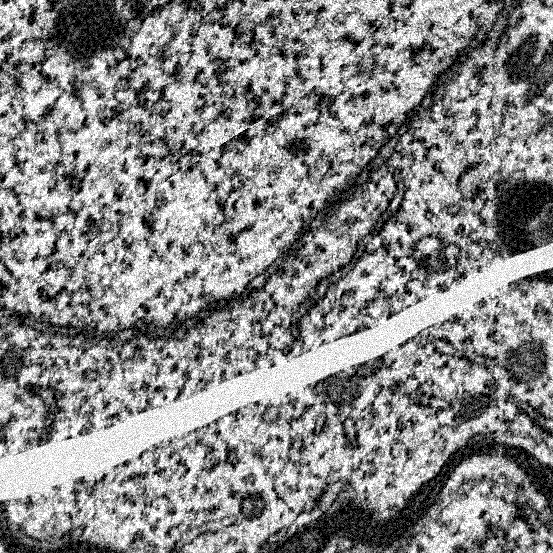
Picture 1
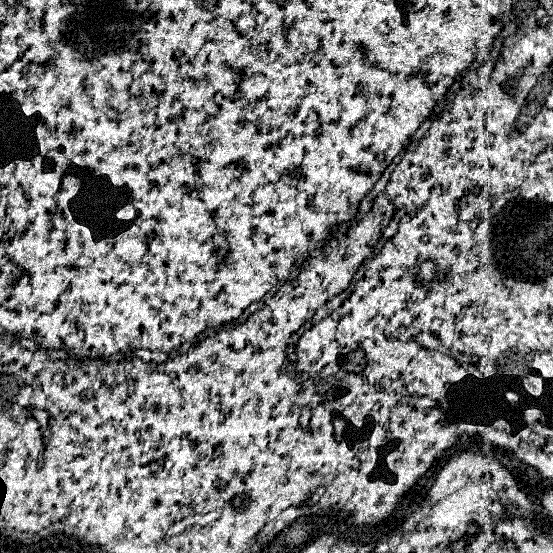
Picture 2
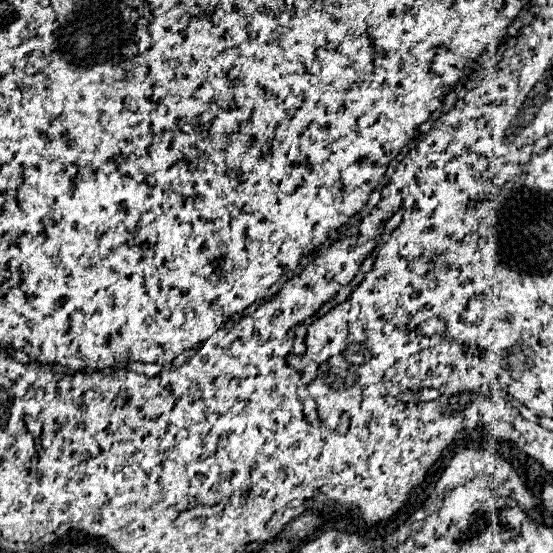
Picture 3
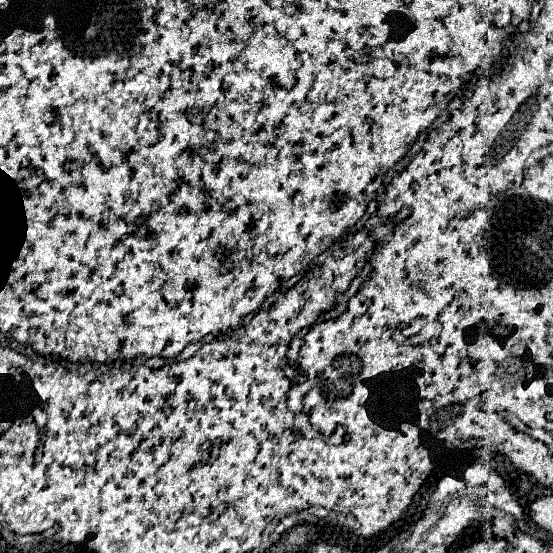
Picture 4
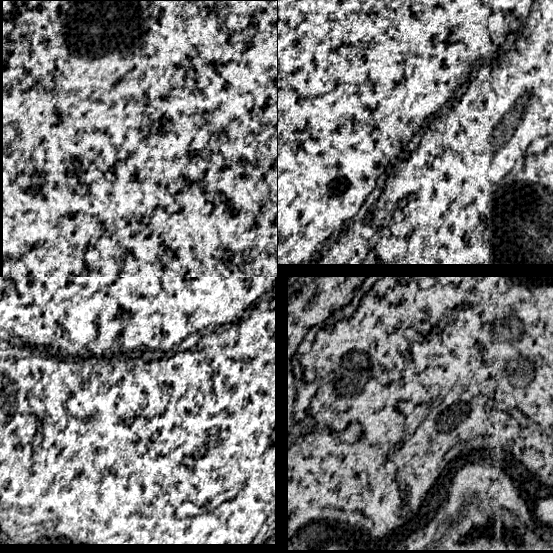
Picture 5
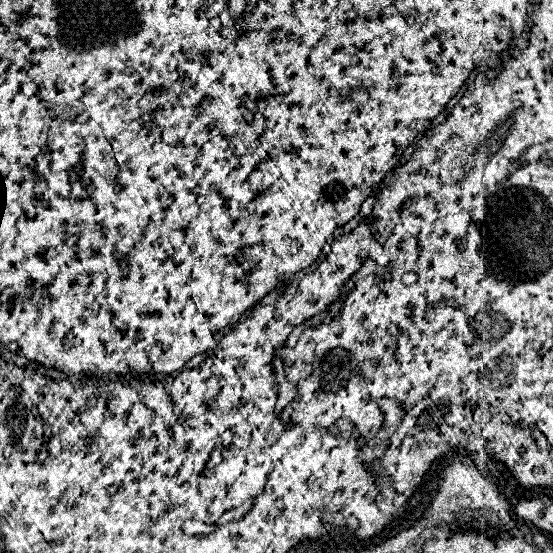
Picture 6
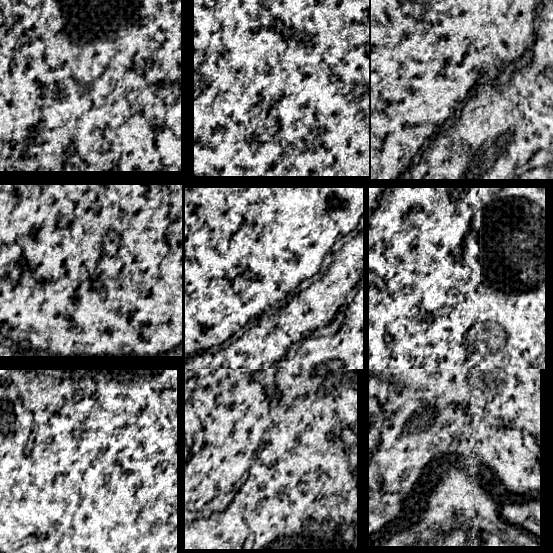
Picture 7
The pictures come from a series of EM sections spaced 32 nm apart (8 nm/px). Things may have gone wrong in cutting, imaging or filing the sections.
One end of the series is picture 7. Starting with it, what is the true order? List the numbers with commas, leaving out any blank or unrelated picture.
7, 6, 5, 4, 3, 2, 1

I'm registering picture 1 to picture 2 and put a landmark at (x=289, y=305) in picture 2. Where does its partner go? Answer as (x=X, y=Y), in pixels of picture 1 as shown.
(x=292, y=281)

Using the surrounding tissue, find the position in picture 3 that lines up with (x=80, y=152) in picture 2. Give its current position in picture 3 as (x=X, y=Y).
(x=74, y=162)

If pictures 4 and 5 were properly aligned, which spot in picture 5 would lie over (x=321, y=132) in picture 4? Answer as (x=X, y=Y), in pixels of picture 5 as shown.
(x=322, y=119)

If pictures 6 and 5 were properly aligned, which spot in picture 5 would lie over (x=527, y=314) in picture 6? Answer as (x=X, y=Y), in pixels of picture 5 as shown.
(x=543, y=318)

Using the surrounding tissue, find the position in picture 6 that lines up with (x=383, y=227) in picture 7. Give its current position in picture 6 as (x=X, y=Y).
(x=386, y=216)

